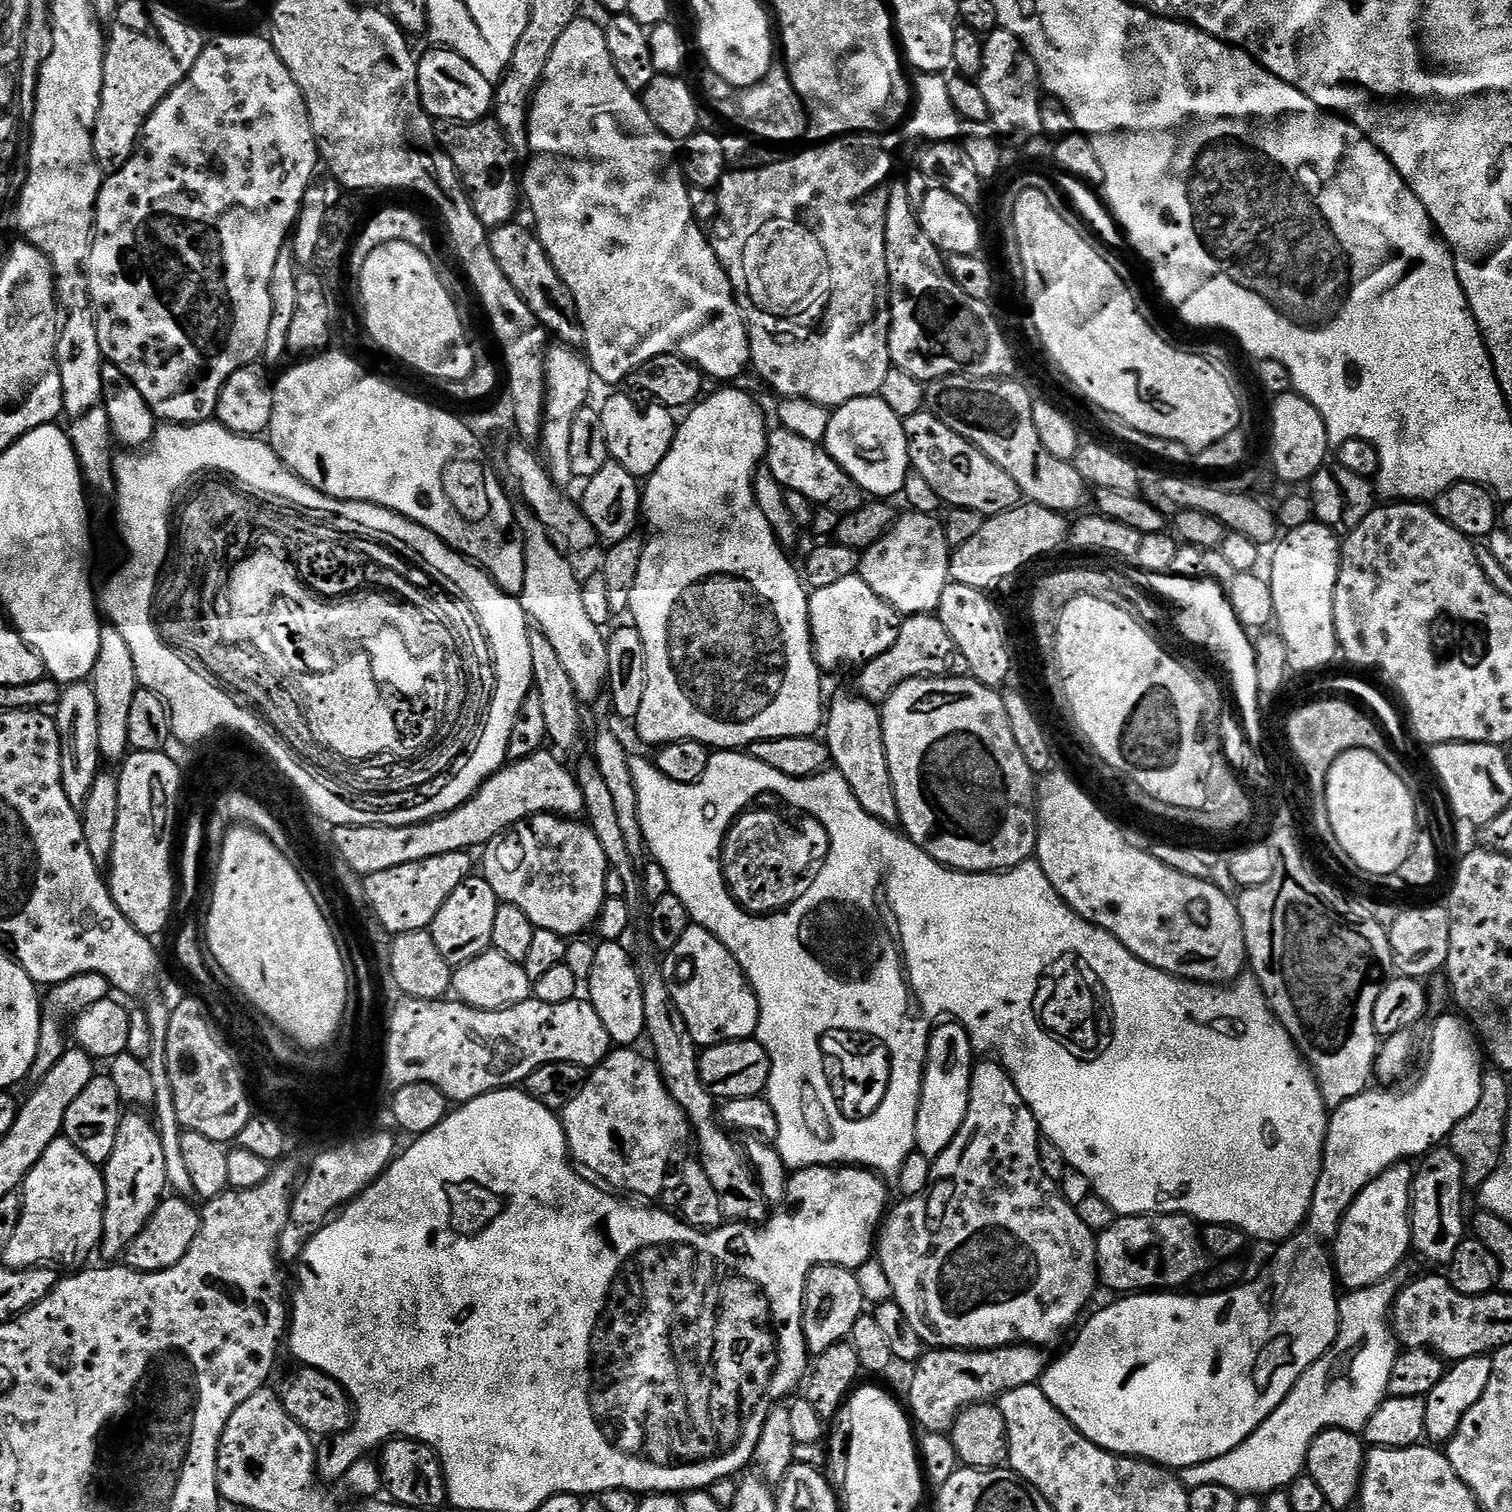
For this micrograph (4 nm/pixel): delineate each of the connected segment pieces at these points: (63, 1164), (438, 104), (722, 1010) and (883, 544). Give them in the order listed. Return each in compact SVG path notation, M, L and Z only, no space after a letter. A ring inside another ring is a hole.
M58 1139L50 1142L50 1146L46 1146L46 1154L42 1154L42 1158L38 1158L38 1162L34 1166L34 1170L30 1170L30 1174L24 1179L22 1185L22 1199L24 1201L24 1213L18 1222L18 1230L14 1230L14 1238L10 1238L6 1250L2 1253L2 1264L6 1268L39 1268L41 1266L57 1266L56 1264L76 1264L72 1266L84 1266L89 1263L88 1255L92 1251L101 1247L104 1239L104 1203L106 1202L106 1186L104 1185L103 1171L97 1165L90 1162L90 1158L86 1158L86 1154L78 1154L75 1146L66 1139Z
M436 46L433 49L433 52L426 53L424 57L421 55L418 60L418 90L420 91L420 101L428 111L428 115L440 122L462 124L473 124L475 120L485 119L494 108L493 81L478 74L478 70L474 70L474 66L470 66L470 62L466 62L466 58L462 58L451 48Z
M689 926L678 946L663 957L662 967L670 994L678 1010L682 1010L682 1018L686 1018L694 1042L701 1049L709 1048L711 1044L755 1037L760 1021L756 992L734 954L730 954L730 950L726 950L723 942L710 934L710 930Z
M909 511L907 515L901 515L874 546L863 549L858 573L878 598L891 604L904 618L935 613L942 602L942 590L950 583L950 549L943 523L921 512Z

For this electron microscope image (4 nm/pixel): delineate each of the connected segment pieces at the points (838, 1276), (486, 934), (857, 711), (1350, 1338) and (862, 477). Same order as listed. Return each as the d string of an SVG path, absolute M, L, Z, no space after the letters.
M817 1266L808 1275L808 1284L804 1288L804 1340L808 1343L808 1351L819 1354L830 1350L837 1342L851 1337L854 1322L865 1311L866 1301L862 1294L862 1286L858 1286L855 1271L848 1266Z
M473 874L446 898L442 910L434 918L430 929L434 938L434 946L438 946L438 954L446 958L446 962L459 966L478 958L485 951L492 948L494 934L494 914L498 914L501 901L496 899L490 882L483 875Z
M859 694L836 696L833 700L831 697L830 707L826 712L826 743L835 771L846 778L862 810L884 824L896 826L900 824L900 811L886 758L881 715L881 709L873 701L866 700Z
M1389 1278L1369 1288L1345 1291L1339 1297L1340 1329L1332 1349L1309 1366L1288 1397L1234 1451L1193 1468L1179 1469L1184 1487L1191 1490L1217 1484L1238 1494L1284 1490L1305 1471L1308 1447L1318 1433L1326 1428L1344 1428L1355 1433L1363 1430L1388 1396L1390 1370L1394 1370L1398 1355L1390 1317L1401 1287L1401 1281Z
M880 395L854 398L835 409L828 417L823 445L834 462L838 462L860 491L869 497L892 498L888 496L899 497L903 493L910 471L904 421L886 406Z

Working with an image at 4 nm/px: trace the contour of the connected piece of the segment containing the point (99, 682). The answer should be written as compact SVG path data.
M101 627L100 653L90 683L95 688L98 698L98 746L100 755L105 761L120 762L129 755L130 706L134 702L137 688L141 687L136 670L134 654L130 654L130 646L126 646L126 638L122 638L122 634L118 634L118 630L114 627Z

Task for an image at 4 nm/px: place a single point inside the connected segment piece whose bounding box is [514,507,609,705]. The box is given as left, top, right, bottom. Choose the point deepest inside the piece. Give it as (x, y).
(552, 598)

